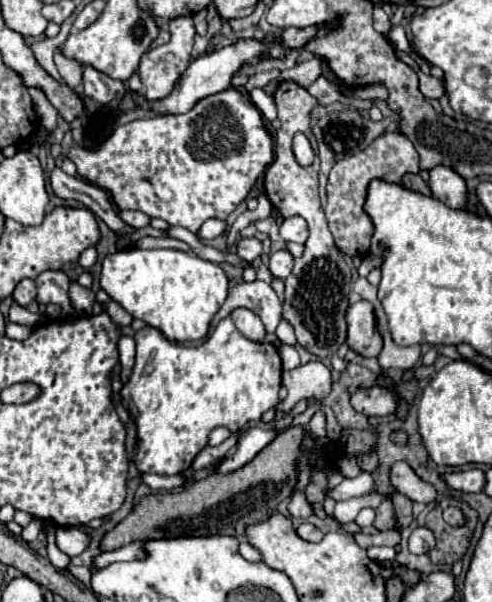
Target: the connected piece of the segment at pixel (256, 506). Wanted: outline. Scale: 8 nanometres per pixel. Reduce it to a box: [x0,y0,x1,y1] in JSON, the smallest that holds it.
[99,427,303,551]

